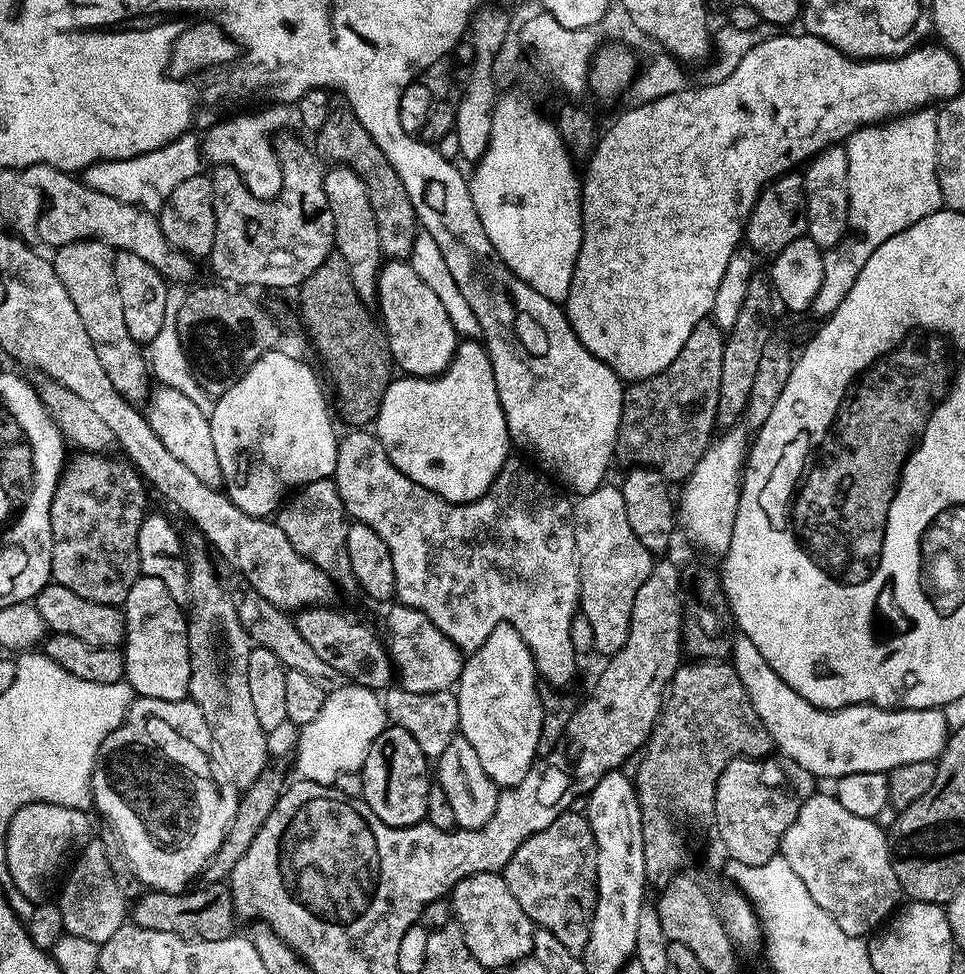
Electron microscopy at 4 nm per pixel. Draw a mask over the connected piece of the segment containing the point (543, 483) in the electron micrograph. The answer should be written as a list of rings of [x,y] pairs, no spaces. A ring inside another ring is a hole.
[[[348,430],[345,436],[343,433],[339,437],[336,445],[334,479],[338,486],[338,494],[342,498],[349,517],[353,521],[370,526],[370,530],[374,530],[374,534],[378,534],[378,538],[382,538],[382,542],[386,542],[394,562],[395,599],[399,603],[410,606],[414,610],[422,610],[422,614],[426,614],[426,618],[430,618],[430,622],[434,622],[434,626],[438,626],[438,630],[442,630],[442,634],[446,634],[446,638],[450,638],[450,642],[454,642],[454,646],[458,646],[460,651],[465,654],[476,652],[478,646],[482,646],[482,642],[486,642],[486,638],[495,624],[514,626],[514,630],[518,630],[518,634],[522,634],[543,683],[551,684],[557,690],[567,689],[567,684],[576,676],[576,660],[578,660],[578,653],[570,642],[570,626],[577,615],[580,603],[580,571],[576,565],[576,547],[572,529],[573,501],[551,479],[543,480],[526,461],[510,458],[494,478],[490,490],[486,490],[486,494],[482,494],[482,498],[469,504],[451,504],[449,500],[444,500],[438,494],[418,486],[418,482],[406,478],[406,474],[402,474],[402,470],[398,470],[398,466],[394,466],[394,462],[390,462],[379,438],[368,430]]]

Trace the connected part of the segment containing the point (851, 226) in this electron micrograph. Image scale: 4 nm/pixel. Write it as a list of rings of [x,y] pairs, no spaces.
[[[929,106],[910,112],[906,116],[889,119],[887,122],[870,124],[860,128],[842,146],[848,159],[848,231],[844,233],[837,244],[824,252],[825,270],[823,271],[822,286],[818,289],[810,309],[811,315],[827,318],[838,306],[842,306],[842,298],[850,294],[850,286],[862,274],[862,266],[870,259],[870,254],[882,246],[894,234],[914,226],[922,218],[941,211],[945,207],[944,195],[938,186],[936,173],[936,155],[938,154],[938,118],[937,109]]]

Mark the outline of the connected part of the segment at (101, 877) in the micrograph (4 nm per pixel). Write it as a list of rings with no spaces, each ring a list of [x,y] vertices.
[[[98,838],[89,839],[87,846],[75,857],[63,877],[59,892],[58,905],[65,933],[85,940],[88,946],[99,946],[114,938],[130,912],[122,890],[118,890],[118,882],[114,882],[110,862],[106,862],[104,844]]]

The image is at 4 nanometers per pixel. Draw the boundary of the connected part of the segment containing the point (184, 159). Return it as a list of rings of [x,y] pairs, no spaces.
[[[185,134],[172,140],[153,152],[141,156],[132,156],[129,160],[109,160],[91,164],[83,169],[82,179],[85,184],[102,194],[110,194],[110,198],[118,198],[127,204],[137,204],[140,208],[159,210],[174,194],[174,186],[186,182],[186,178],[201,175],[202,148],[195,135]]]

